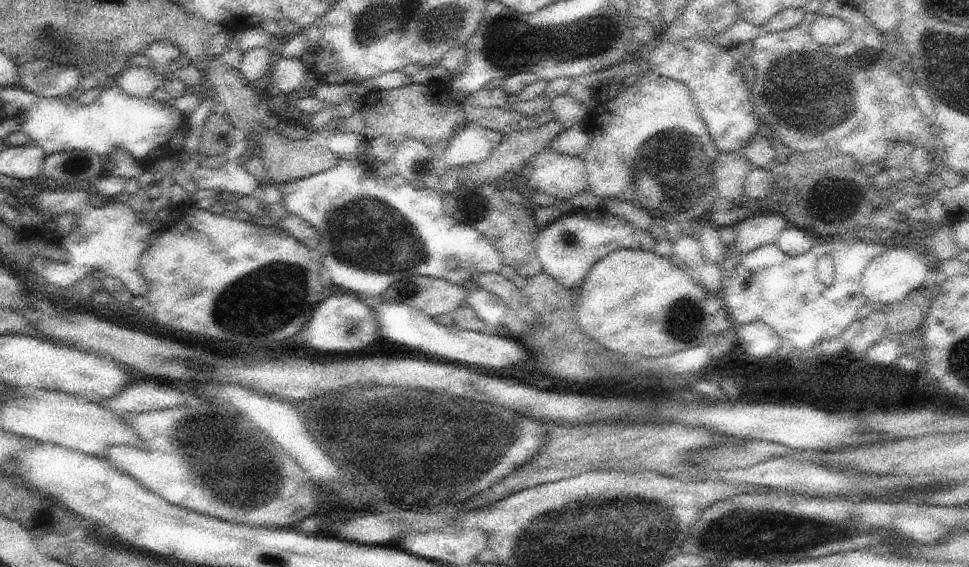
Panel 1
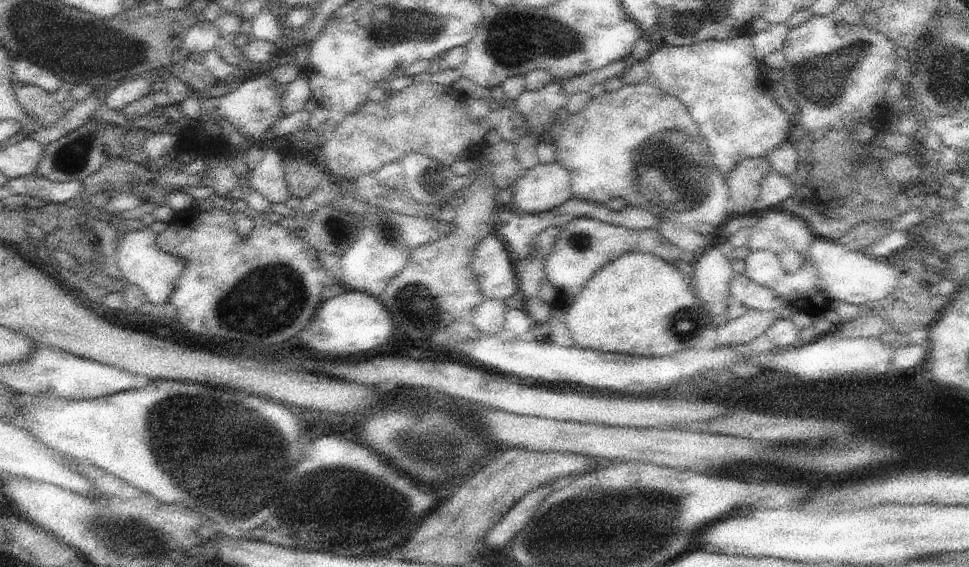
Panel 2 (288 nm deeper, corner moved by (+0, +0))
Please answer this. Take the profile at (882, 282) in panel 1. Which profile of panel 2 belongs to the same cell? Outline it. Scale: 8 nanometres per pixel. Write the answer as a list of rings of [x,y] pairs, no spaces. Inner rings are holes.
[[[817,238],[807,256],[817,266],[817,274],[823,284],[823,298],[827,302],[835,300],[861,306],[867,300],[887,298],[899,284],[899,272],[889,264],[887,258],[869,258],[863,252],[851,252],[843,248],[839,242]]]

